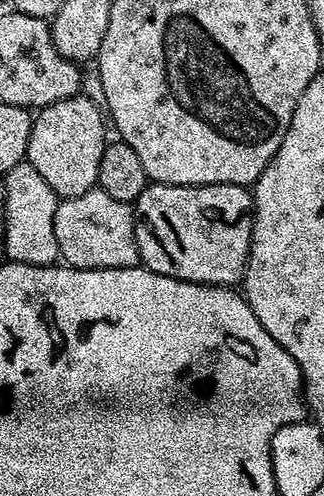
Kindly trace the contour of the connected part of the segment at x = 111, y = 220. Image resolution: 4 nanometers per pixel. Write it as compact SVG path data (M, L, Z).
M97 189L63 199L56 209L56 245L61 262L76 269L112 269L139 266L134 208Z

